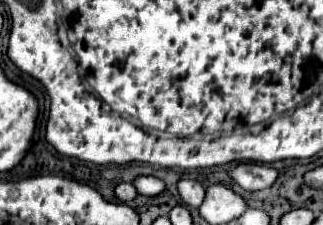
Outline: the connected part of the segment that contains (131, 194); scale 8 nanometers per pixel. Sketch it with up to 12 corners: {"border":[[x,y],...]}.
{"border":[[134,184],[116,186],[116,198],[130,202],[138,196]]}

